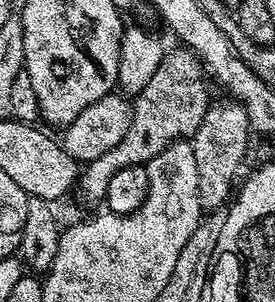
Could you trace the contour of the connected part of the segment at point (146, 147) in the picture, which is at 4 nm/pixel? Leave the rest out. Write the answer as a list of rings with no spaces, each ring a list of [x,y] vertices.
[[[175,45],[172,51],[170,48],[145,89],[134,96],[131,124],[125,137],[121,137],[121,141],[109,149],[109,153],[101,153],[101,157],[82,168],[77,180],[77,191],[87,199],[106,200],[113,173],[126,167],[144,166],[169,144],[190,140],[197,133],[197,125],[201,125],[209,106],[206,82],[204,65],[192,51],[182,45]]]

